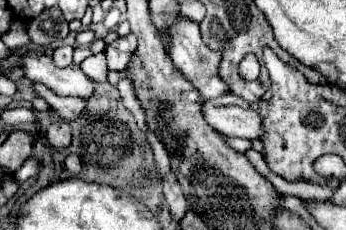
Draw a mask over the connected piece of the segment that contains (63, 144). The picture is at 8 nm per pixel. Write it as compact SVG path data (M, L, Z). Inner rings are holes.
M55 120L47 130L47 140L55 148L67 148L71 144L71 126L65 120Z

